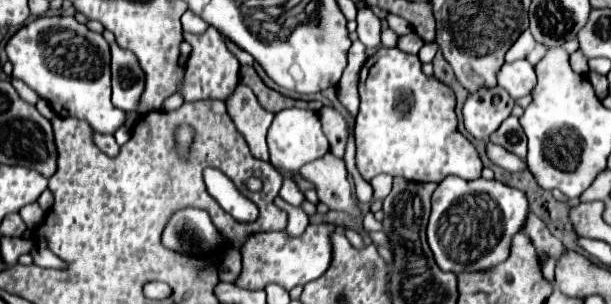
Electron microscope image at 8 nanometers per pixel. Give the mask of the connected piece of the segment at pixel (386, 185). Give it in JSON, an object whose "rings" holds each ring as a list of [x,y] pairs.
{"rings":[[[380,174],[380,176],[372,178],[370,184],[372,184],[372,188],[374,188],[374,198],[384,200],[384,198],[388,196],[388,192],[392,190],[392,180],[394,180],[394,178],[388,176],[388,174]]]}

